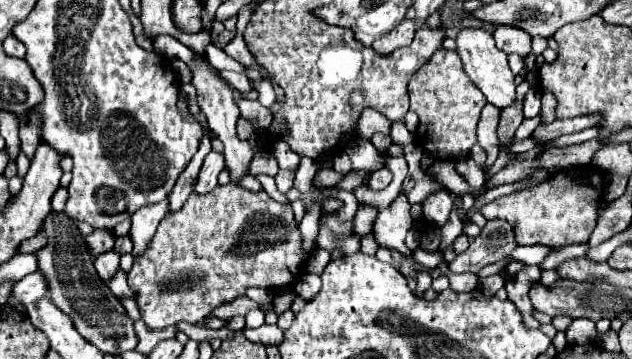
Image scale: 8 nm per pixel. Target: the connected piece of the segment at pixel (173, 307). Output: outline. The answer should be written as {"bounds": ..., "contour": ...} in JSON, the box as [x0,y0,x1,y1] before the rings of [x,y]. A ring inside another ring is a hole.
{"bounds":[127,183,305,329],"contour":[[[227,183],[205,195],[191,193],[179,211],[169,213],[159,225],[155,237],[149,241],[147,249],[135,257],[127,279],[131,289],[137,293],[135,301],[147,327],[163,329],[179,321],[201,323],[201,319],[205,319],[215,307],[245,295],[249,287],[271,291],[291,287],[303,275],[303,267],[305,249],[291,205],[271,199],[265,191],[253,193],[235,183]]]}

